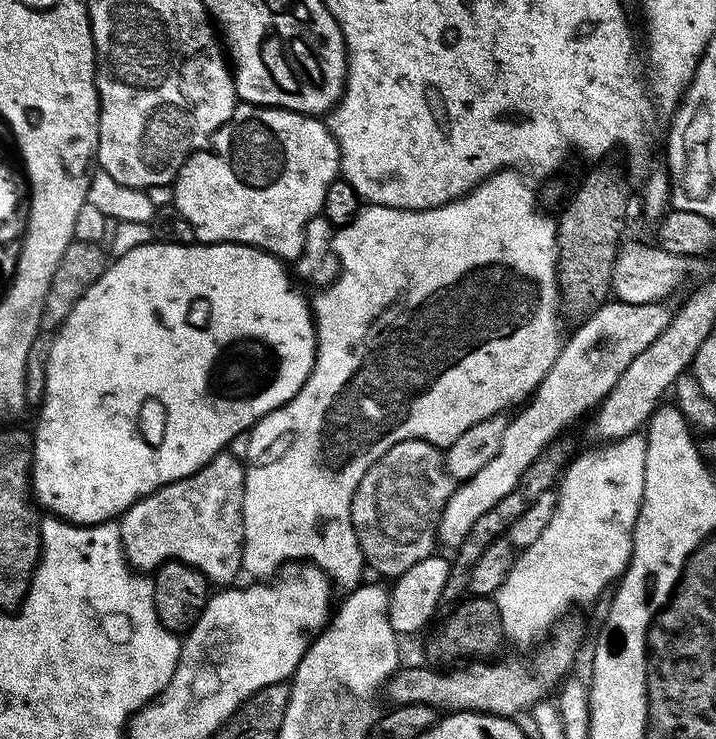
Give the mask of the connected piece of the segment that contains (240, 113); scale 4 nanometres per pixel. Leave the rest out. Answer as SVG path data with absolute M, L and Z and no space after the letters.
M240 102L237 103L231 118L212 136L210 148L211 150L195 152L180 167L180 172L176 175L170 188L173 198L176 199L173 200L174 206L180 211L182 218L186 218L186 222L190 222L190 226L194 226L197 241L202 244L245 244L251 248L260 248L264 252L269 252L277 260L285 262L299 261L302 254L306 222L310 222L310 218L323 213L326 190L330 190L330 182L334 182L340 176L340 151L336 145L335 135L330 131L329 125L323 119L314 116L303 116L300 112L291 112L285 108L264 108L261 104Z

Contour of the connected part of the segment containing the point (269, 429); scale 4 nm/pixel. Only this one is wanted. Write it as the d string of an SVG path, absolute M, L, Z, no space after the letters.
M515 171L510 176L499 176L495 182L484 184L481 192L475 192L474 198L468 200L460 200L459 206L453 208L442 208L435 214L390 214L388 208L372 208L371 211L360 211L354 218L354 222L350 222L344 228L336 228L336 237L332 240L331 255L337 256L340 259L340 277L337 278L336 284L332 284L320 297L315 301L311 301L310 307L314 313L314 323L316 325L316 361L310 370L310 374L306 378L306 382L302 386L302 390L298 390L298 394L294 394L294 398L290 402L283 404L278 410L274 410L270 414L266 414L261 420L254 425L250 430L248 440L248 456L246 455L246 467L244 470L244 555L242 557L242 568L245 573L249 572L249 577L252 578L272 578L286 564L293 562L307 562L309 564L317 564L325 574L330 577L333 585L344 587L344 590L351 590L361 583L360 575L366 572L364 555L358 546L358 538L354 534L354 526L350 518L350 506L354 502L354 490L358 490L358 482L362 482L362 474L366 474L366 470L370 470L370 466L374 466L374 462L378 462L378 458L382 458L382 454L386 454L386 450L390 450L390 446L394 446L403 440L418 440L427 438L437 448L447 449L449 444L454 442L454 438L458 438L458 434L466 434L466 430L470 430L470 426L474 426L483 420L489 420L492 416L499 416L511 404L519 405L521 402L527 401L531 397L535 388L542 382L542 378L546 378L546 374L550 370L550 366L554 366L554 362L558 358L562 347L562 335L560 336L560 316L562 317L562 293L558 286L558 278L556 277L556 223L557 221L546 213L539 212L536 209L536 196L534 188L525 183L517 181L519 171Z

